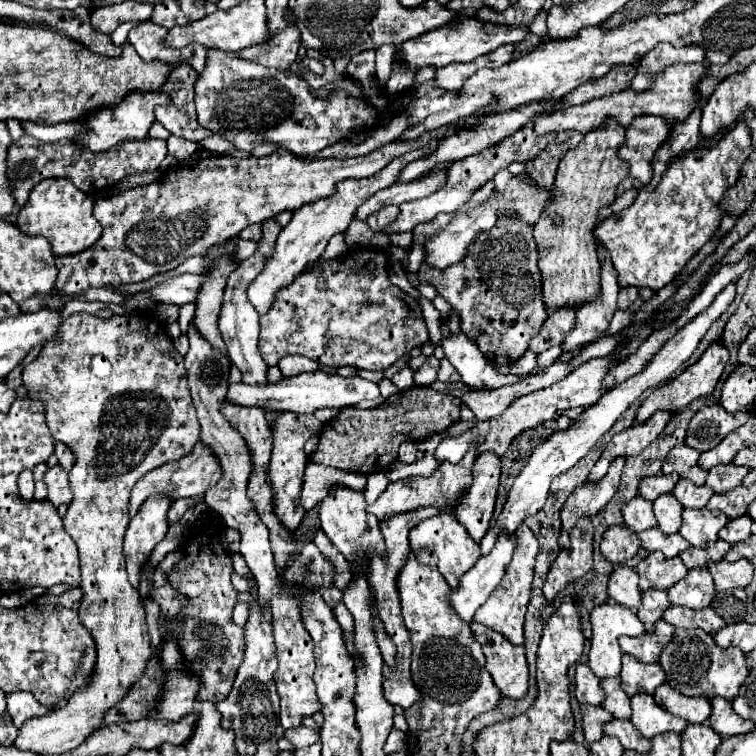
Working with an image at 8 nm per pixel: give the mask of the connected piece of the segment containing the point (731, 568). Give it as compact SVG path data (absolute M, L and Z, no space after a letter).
M748 560L708 564L708 570L714 578L718 592L732 588L746 588L752 582L752 574L754 574L754 566Z

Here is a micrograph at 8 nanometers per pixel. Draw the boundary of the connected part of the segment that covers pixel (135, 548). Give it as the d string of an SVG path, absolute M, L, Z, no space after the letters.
M150 496L138 510L138 516L130 520L130 526L124 536L124 554L128 566L128 580L138 588L142 566L146 564L154 546L166 536L166 512L170 508L166 496Z

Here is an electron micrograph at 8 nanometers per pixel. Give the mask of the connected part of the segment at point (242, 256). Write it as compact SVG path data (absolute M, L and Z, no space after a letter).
M238 238L236 242L238 242L238 252L236 252L238 260L246 260L246 258L250 258L256 252L256 242L242 240L242 238Z

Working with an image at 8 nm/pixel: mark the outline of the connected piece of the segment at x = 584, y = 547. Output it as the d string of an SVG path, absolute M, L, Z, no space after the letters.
M580 520L570 534L572 550L560 550L544 582L544 596L548 602L552 602L568 584L576 582L592 570L592 538L594 528L590 520Z

